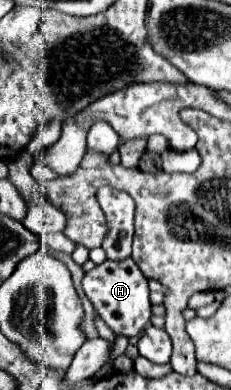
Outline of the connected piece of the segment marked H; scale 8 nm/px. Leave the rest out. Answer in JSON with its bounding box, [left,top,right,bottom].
[83,258,151,338]

